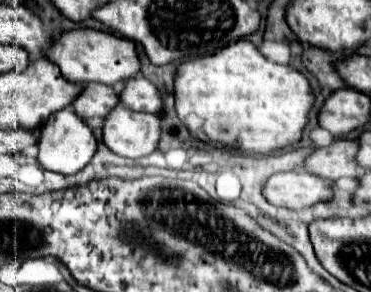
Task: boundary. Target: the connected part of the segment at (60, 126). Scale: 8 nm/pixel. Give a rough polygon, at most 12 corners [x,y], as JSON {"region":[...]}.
{"region":[[73,108],[41,128],[39,164],[73,176],[95,156],[97,138]]}

